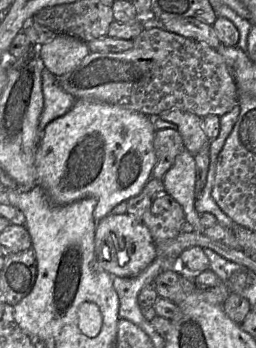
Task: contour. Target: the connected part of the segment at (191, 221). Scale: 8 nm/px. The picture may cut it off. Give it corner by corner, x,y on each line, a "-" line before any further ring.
184,148
164,175
163,184
166,193
172,196
184,210
186,222
183,231
203,234
205,227
201,224
200,214
194,207
196,200
195,183
196,164
194,155

